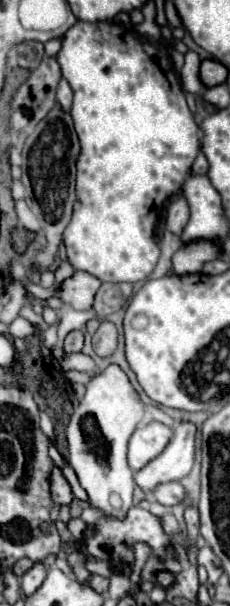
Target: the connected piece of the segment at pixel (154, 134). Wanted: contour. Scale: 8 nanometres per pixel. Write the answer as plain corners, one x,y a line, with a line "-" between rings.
78,21
64,33
64,43
56,59
62,75
74,89
70,113
82,147
76,163
76,195
80,207
64,231
68,261
74,269
88,271
100,281
142,281
154,271
160,255
158,243
154,241
160,209
168,195
182,187
198,155
198,125
182,87
178,87
178,77
166,49
160,43
140,39
132,27
106,21

